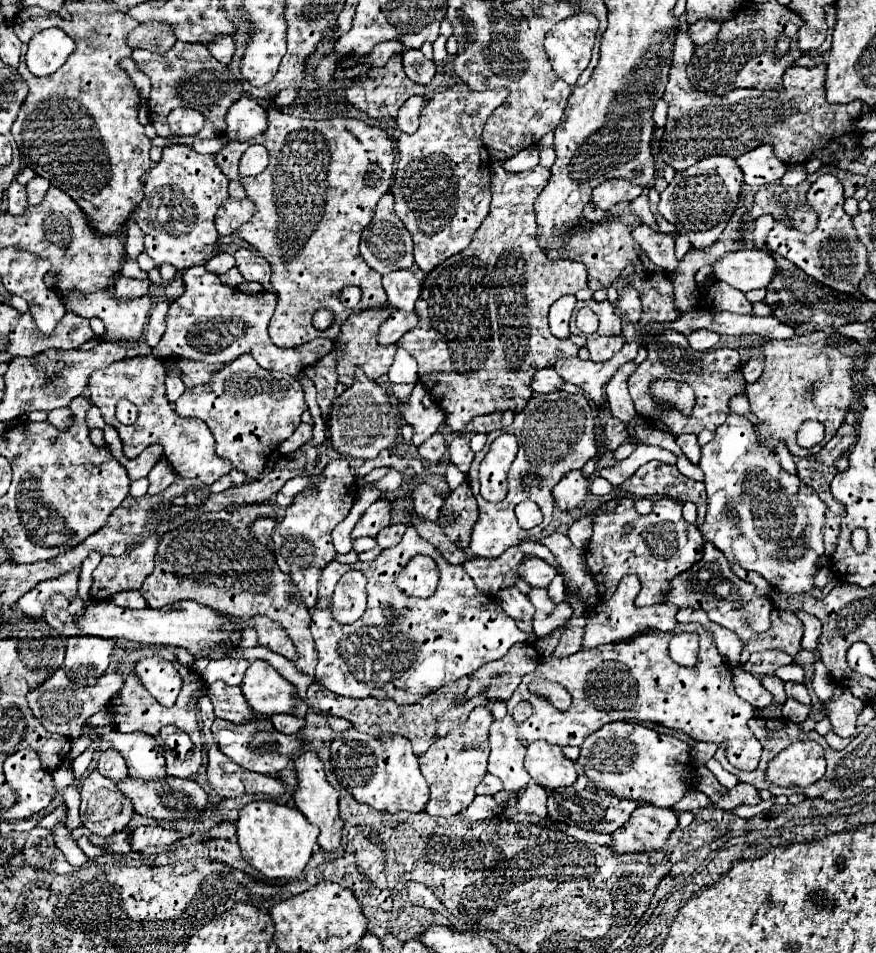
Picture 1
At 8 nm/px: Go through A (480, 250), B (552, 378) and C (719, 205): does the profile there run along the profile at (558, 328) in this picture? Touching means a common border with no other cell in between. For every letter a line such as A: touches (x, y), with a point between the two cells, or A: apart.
A: touches (547, 316)
B: apart
C: apart

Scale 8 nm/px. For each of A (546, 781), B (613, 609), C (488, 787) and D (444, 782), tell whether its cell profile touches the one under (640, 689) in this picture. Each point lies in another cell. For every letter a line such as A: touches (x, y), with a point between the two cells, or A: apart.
A: touches (527, 749)
B: touches (607, 643)
C: touches (496, 777)
D: touches (489, 746)

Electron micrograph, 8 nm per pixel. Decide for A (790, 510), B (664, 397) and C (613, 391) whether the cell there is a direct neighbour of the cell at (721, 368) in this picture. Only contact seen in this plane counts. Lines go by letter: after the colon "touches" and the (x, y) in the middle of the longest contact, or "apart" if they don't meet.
A: touches (724, 422)
B: touches (676, 381)
C: touches (628, 390)

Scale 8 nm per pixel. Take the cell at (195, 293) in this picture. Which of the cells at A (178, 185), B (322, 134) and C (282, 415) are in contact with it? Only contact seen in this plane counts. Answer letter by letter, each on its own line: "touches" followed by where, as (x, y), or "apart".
A: touches (190, 266)
B: touches (288, 346)
C: touches (260, 365)

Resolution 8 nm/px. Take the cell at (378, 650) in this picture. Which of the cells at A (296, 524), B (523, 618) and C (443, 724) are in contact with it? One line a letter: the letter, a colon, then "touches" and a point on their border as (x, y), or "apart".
A: touches (316, 602)
B: touches (511, 617)
C: touches (386, 697)

